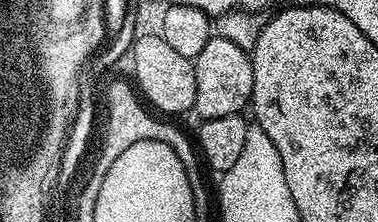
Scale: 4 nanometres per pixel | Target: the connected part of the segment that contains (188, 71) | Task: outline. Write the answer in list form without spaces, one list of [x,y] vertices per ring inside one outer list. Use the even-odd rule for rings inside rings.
[[[157,31],[145,34],[142,32],[133,38],[132,57],[134,77],[132,80],[140,96],[158,114],[185,112],[188,114],[192,110],[195,103],[195,67],[191,58],[179,55],[179,51],[175,51],[175,47],[171,47],[171,43],[167,43],[167,39],[163,39]]]

